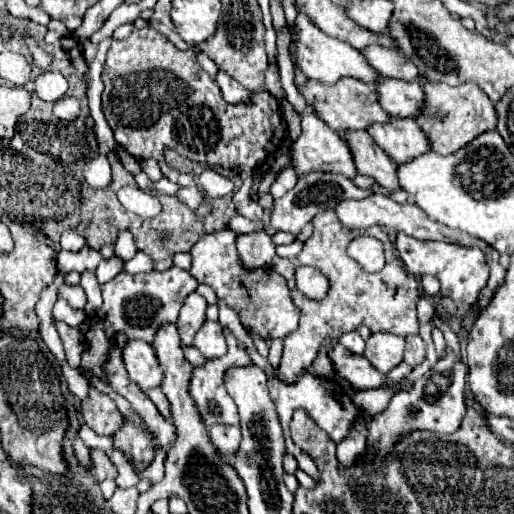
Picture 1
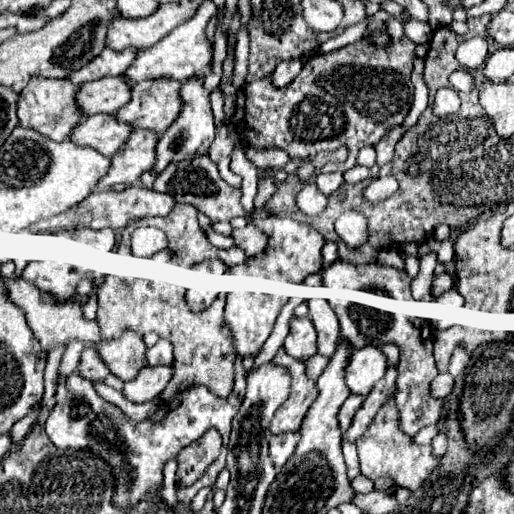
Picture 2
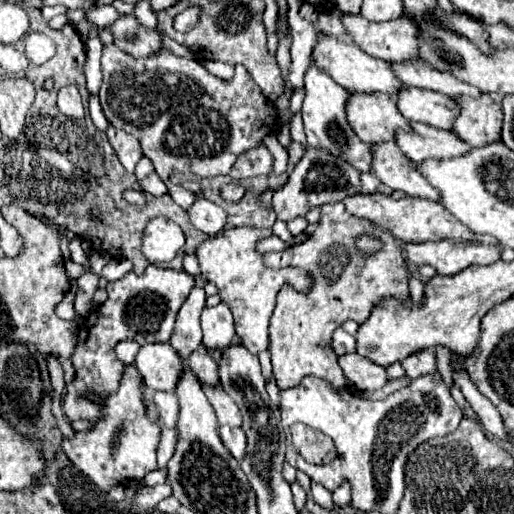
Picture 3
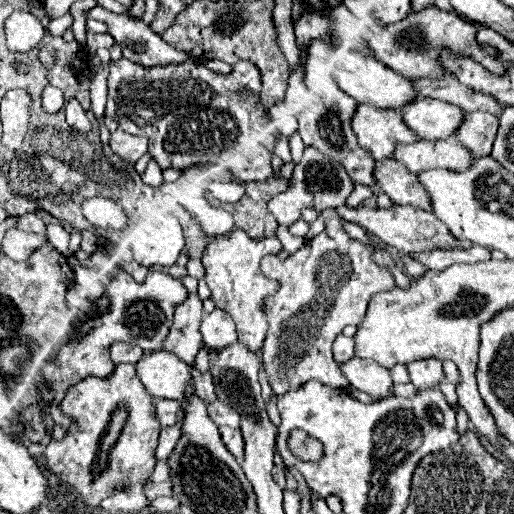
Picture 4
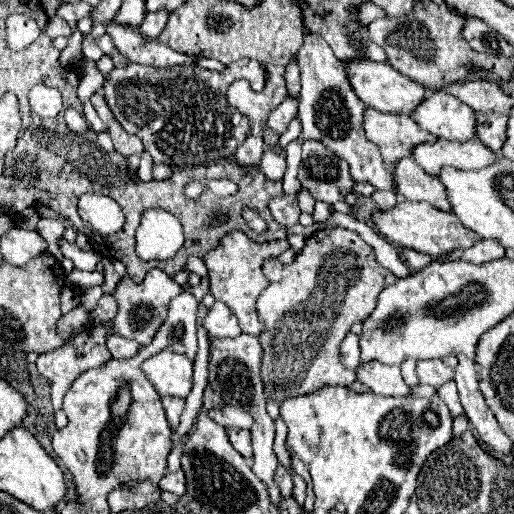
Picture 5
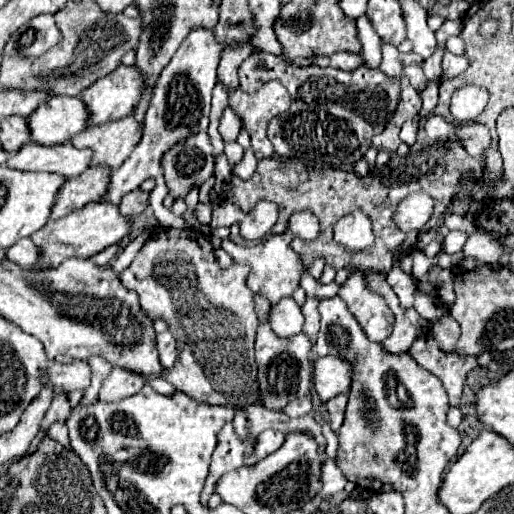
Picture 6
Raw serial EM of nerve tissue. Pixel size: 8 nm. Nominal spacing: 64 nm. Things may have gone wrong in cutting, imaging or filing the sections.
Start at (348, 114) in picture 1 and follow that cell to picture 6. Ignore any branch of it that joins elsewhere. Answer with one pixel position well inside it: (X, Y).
(114, 141)

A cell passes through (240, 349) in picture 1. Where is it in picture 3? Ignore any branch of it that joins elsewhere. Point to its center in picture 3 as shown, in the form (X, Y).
(226, 413)

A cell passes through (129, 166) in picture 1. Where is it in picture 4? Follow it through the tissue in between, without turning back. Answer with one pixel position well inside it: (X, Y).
(130, 150)

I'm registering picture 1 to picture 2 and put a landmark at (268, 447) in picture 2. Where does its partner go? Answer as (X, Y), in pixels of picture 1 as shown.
(244, 438)

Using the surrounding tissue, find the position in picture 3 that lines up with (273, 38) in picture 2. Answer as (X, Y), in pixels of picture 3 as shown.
(240, 44)

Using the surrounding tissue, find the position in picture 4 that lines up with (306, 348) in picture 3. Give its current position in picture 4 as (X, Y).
(305, 352)

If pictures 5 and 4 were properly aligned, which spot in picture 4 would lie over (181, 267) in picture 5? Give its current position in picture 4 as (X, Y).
(183, 271)

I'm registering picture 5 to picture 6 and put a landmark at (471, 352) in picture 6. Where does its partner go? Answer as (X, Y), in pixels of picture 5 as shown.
(42, 352)

